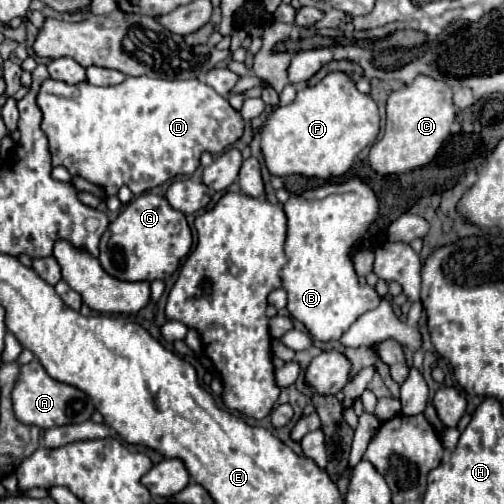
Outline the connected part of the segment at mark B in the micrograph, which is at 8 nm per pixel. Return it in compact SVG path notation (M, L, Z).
M351 178L343 184L333 184L327 186L327 194L317 194L317 192L305 192L299 196L291 196L285 204L285 214L287 214L287 240L285 240L285 254L289 262L281 270L281 280L283 288L287 292L287 310L293 318L305 324L305 328L321 342L329 340L339 340L351 324L365 312L373 310L379 306L381 298L371 286L361 286L359 278L353 270L353 260L349 256L351 246L361 238L369 224L377 218L377 198L375 192L363 184L359 178Z

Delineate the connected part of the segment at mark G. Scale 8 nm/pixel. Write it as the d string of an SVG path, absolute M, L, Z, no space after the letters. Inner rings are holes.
M141 194L123 206L119 216L109 224L109 228L101 236L99 262L105 272L119 280L165 280L179 268L179 262L189 254L191 242L193 236L185 214L175 210L159 194Z

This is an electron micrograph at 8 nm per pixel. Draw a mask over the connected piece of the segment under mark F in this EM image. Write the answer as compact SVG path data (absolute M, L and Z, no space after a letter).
M329 72L319 84L303 86L297 98L273 110L261 130L261 150L273 176L343 176L357 154L375 142L379 134L379 110L369 94L361 94L345 72Z

